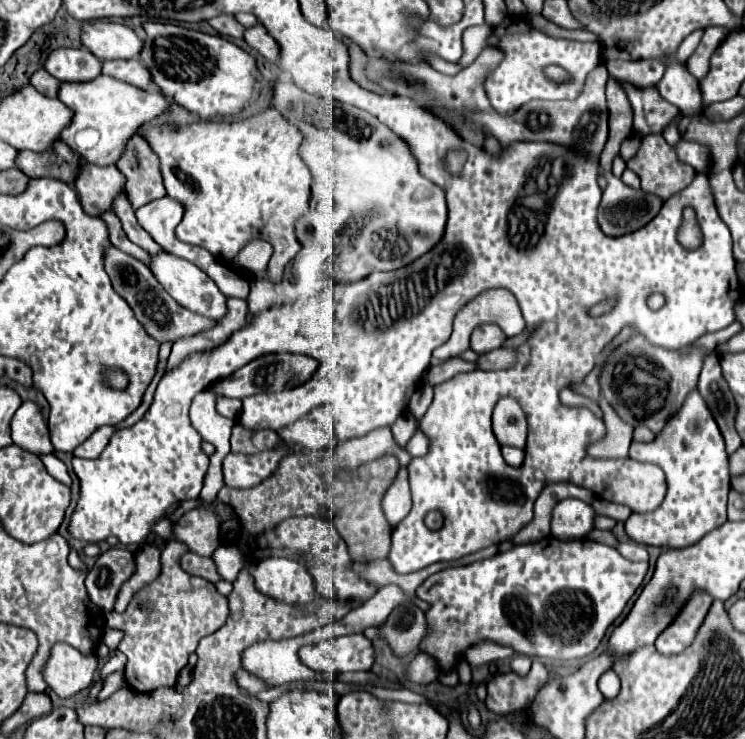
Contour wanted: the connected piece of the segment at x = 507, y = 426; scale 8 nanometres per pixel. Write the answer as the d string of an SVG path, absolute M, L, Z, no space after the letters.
M503 397L495 404L493 434L501 446L525 448L525 444L527 444L527 416L517 400Z

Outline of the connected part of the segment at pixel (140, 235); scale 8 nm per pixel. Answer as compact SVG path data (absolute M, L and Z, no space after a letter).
M117 196L115 200L115 214L121 218L121 224L123 224L123 230L127 232L127 236L137 244L141 246L143 250L147 250L149 254L161 254L163 248L141 228L141 224L137 222L137 216L135 216L135 210L131 208L127 196Z

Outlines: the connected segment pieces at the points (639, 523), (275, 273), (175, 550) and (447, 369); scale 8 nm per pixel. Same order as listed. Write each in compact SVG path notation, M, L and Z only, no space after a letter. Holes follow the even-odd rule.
M697 390L691 392L687 404L683 404L653 442L633 442L629 456L637 462L659 466L667 476L667 494L661 506L653 512L631 514L627 518L625 532L631 540L649 546L685 548L727 522L729 454L723 436Z
M265 110L245 122L199 122L183 128L157 126L145 128L141 130L141 134L147 138L151 148L155 148L155 154L161 160L167 196L181 202L185 208L183 220L177 226L179 240L207 248L217 260L243 274L247 280L263 278L273 284L281 282L285 266L303 248L295 234L295 224L305 214L305 210L311 208L313 176L309 166L301 158L303 132L281 112ZM253 238L269 242L275 250L267 270L263 272L249 272L237 264L237 254Z
M171 540L165 544L161 564L161 576L143 592L137 592L127 612L104 613L106 627L119 628L125 632L125 638L119 644L119 650L129 660L125 668L125 680L129 688L135 688L139 692L155 690L159 686L175 686L177 672L187 666L187 658L191 652L195 652L199 640L219 630L229 616L227 598L221 596L211 584L221 580L211 558L189 552L187 544ZM199 576L207 576L211 582Z
M451 358L451 360L447 360L441 366L431 366L429 372L425 374L425 382L431 384L431 386L437 386L439 382L449 380L449 378L453 378L459 372L471 372L471 370L475 370L473 362L465 362L461 358Z

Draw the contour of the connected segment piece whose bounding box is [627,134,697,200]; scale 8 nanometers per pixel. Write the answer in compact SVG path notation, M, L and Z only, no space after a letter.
M661 134L645 136L637 154L627 160L627 168L631 168L641 178L643 190L655 192L663 200L687 188L697 174L695 168L679 162L675 150Z

